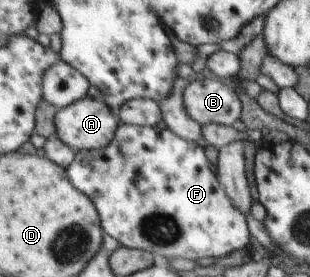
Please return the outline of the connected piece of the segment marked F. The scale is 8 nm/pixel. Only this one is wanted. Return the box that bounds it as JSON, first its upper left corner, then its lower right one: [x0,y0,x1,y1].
[66,122,249,260]

